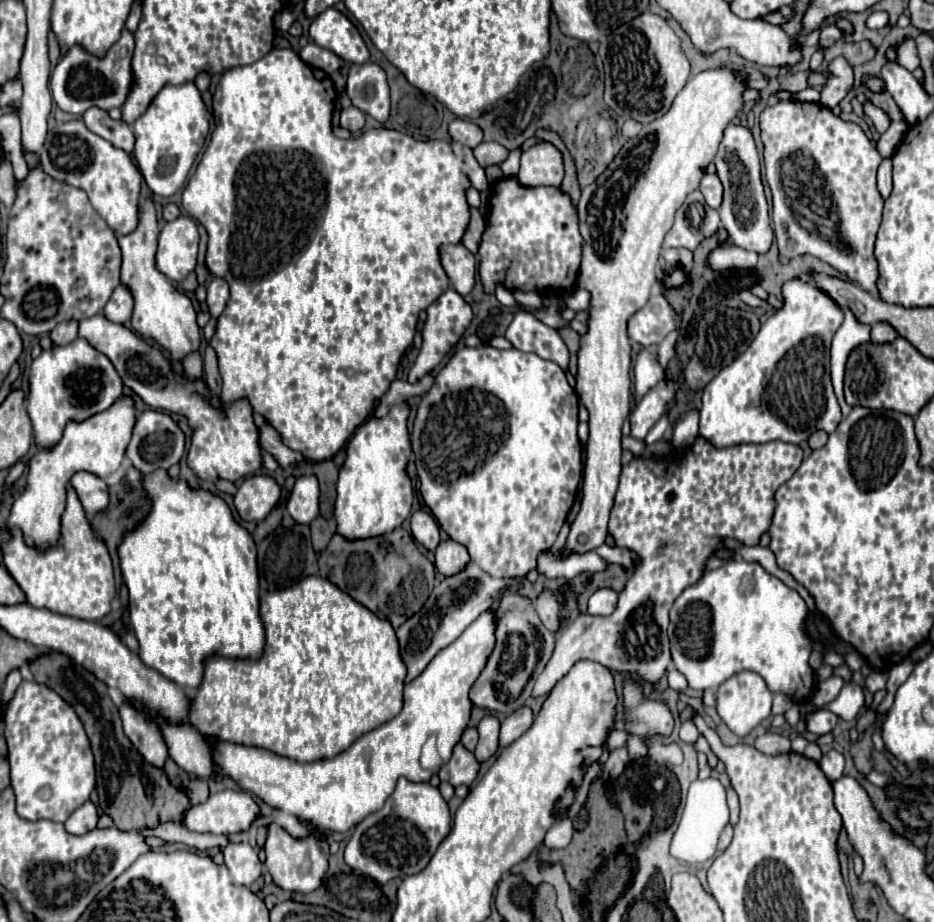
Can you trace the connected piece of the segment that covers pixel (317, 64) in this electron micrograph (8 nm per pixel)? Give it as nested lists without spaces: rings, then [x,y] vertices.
[[[310,42],[306,48],[300,50],[300,58],[302,58],[304,62],[308,62],[310,66],[324,70],[326,74],[330,74],[330,72],[340,70],[340,68],[346,66],[346,62],[340,60],[332,50],[320,48],[320,46],[314,44],[314,42]]]

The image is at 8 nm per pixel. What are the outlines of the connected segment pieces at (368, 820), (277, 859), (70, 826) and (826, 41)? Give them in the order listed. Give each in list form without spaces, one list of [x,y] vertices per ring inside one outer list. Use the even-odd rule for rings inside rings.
[[[400,778],[386,804],[368,814],[352,832],[346,844],[344,860],[350,868],[364,872],[384,884],[398,876],[418,874],[434,856],[438,844],[450,832],[450,810],[438,788],[428,782],[412,782]]]
[[[272,822],[268,826],[268,836],[266,836],[266,844],[264,844],[264,852],[266,852],[266,870],[272,874],[274,882],[282,888],[282,890],[290,890],[290,892],[312,892],[320,886],[326,870],[328,870],[328,860],[324,856],[324,852],[318,846],[318,840],[314,836],[308,836],[304,840],[290,836],[280,824]]]
[[[88,800],[88,802],[84,802],[80,808],[76,808],[70,814],[70,818],[66,820],[64,826],[66,826],[66,830],[70,834],[86,834],[86,832],[90,832],[90,830],[96,828],[96,822],[98,822],[98,810]]]
[[[824,26],[822,32],[820,32],[820,46],[830,48],[830,46],[834,46],[840,38],[842,38],[842,32],[840,32],[836,26]]]

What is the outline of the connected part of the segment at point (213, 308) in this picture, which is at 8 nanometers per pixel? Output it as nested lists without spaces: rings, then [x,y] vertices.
[[[212,278],[212,282],[208,284],[208,298],[206,298],[206,304],[210,308],[210,314],[214,318],[218,318],[228,302],[228,284],[226,280],[222,278]]]

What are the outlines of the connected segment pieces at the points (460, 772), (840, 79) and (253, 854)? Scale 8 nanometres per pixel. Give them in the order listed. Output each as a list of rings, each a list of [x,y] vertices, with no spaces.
[[[458,742],[452,750],[452,758],[448,760],[448,764],[444,764],[438,772],[440,780],[450,782],[452,786],[460,786],[460,784],[472,784],[472,780],[478,774],[480,764],[476,764],[476,758],[470,750],[464,748],[462,742]]]
[[[836,58],[828,64],[830,78],[826,88],[822,90],[820,104],[826,108],[834,108],[850,90],[852,90],[852,68],[844,58]]]
[[[228,844],[224,848],[224,864],[228,866],[234,884],[250,886],[262,874],[258,852],[248,844]]]

